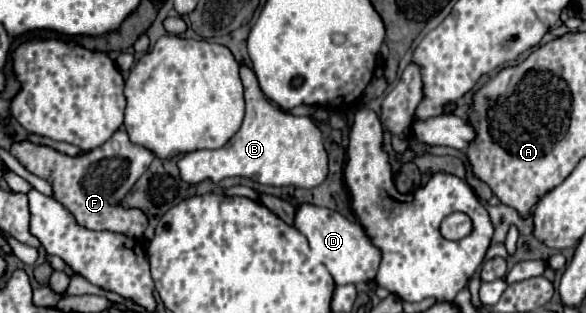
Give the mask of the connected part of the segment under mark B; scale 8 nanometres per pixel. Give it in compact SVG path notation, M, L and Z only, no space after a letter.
M241 65L241 81L245 87L247 103L241 129L221 149L191 151L183 155L177 161L181 179L191 185L197 185L205 179L219 183L227 177L247 177L261 185L273 187L293 185L301 189L311 189L321 185L329 173L329 167L319 127L309 117L295 117L273 107L271 101L263 95L255 73L245 65Z

